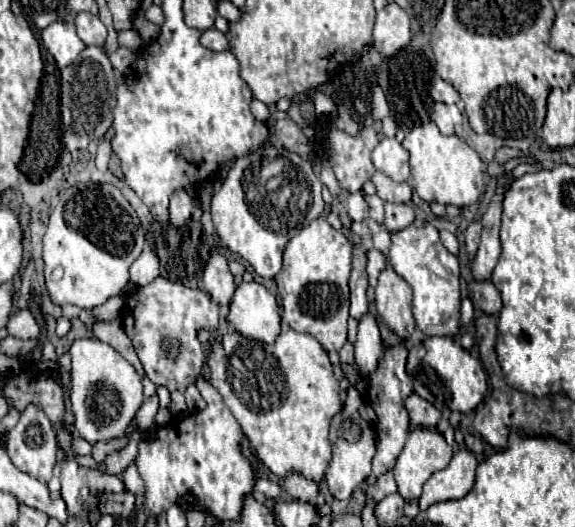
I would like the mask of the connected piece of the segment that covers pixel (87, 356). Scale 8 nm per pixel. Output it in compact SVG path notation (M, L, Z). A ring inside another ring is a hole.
M87 337L75 339L71 349L71 405L75 411L77 433L89 441L107 441L125 435L125 429L143 403L143 385L135 369L107 343Z

